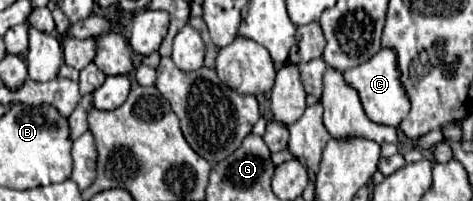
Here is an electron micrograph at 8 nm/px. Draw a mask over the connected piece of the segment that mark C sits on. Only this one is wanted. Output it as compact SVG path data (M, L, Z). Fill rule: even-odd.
M381 48L375 56L371 56L363 64L345 70L343 76L345 76L347 84L357 88L361 104L365 108L365 114L373 122L385 124L385 126L399 126L401 120L409 114L411 102L407 98L403 82L401 82L401 72L399 72L399 66L397 66L397 54L395 54L393 48Z

